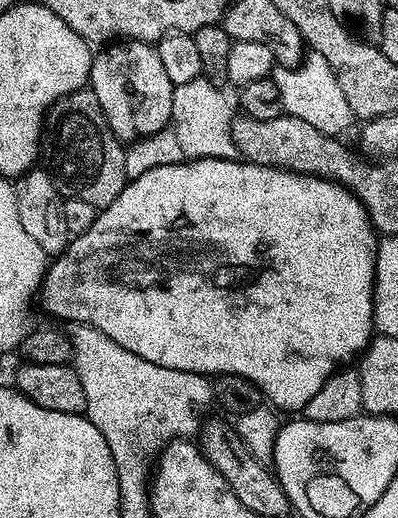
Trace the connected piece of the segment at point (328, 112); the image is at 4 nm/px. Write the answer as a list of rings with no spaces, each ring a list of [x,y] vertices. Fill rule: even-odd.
[[[309,50],[306,51],[305,59],[296,68],[278,67],[272,73],[271,79],[275,86],[279,86],[279,98],[282,109],[288,115],[295,118],[303,118],[315,130],[323,130],[323,134],[340,137],[341,132],[349,128],[349,123],[354,123],[355,117],[347,97],[339,87],[339,78],[335,78],[333,68],[323,58],[323,54]]]

